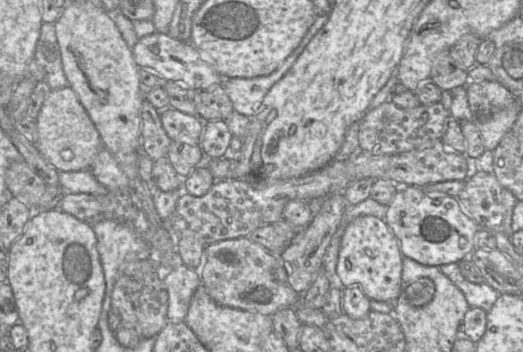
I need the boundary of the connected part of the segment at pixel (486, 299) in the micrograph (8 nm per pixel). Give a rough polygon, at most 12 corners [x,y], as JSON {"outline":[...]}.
{"outline":[[458,263],[439,268],[462,291],[469,307],[488,312],[500,295],[461,274]]}

